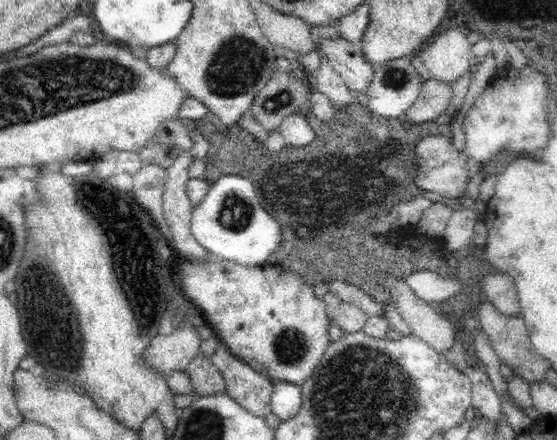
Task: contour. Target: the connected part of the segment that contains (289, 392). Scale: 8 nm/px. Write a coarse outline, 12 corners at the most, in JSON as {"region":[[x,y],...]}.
{"region":[[277,381],[270,399],[272,414],[293,418],[302,407],[300,385]]}

